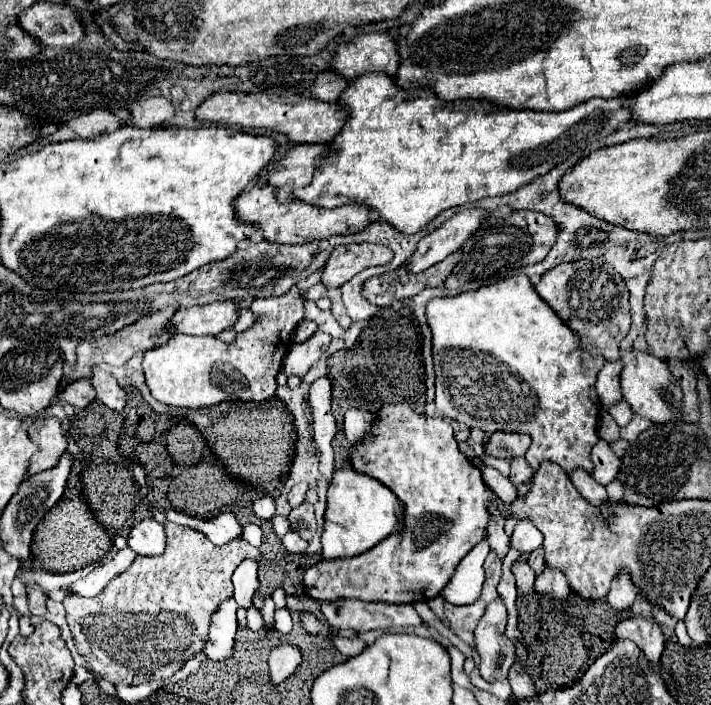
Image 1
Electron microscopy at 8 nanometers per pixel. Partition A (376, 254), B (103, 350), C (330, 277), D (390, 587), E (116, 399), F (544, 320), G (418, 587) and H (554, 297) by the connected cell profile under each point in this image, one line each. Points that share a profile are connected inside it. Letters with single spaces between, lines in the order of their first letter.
A C
B
D G
E
F
H

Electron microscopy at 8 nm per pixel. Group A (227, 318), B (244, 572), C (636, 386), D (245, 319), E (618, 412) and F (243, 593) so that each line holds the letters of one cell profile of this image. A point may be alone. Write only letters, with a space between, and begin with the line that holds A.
A
B F
C
D
E

